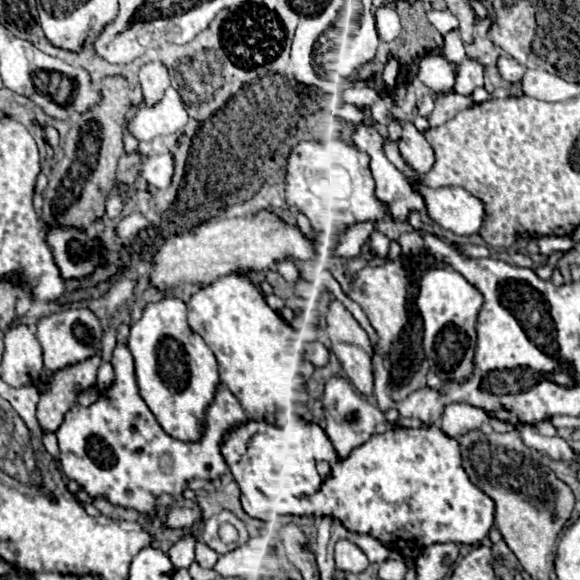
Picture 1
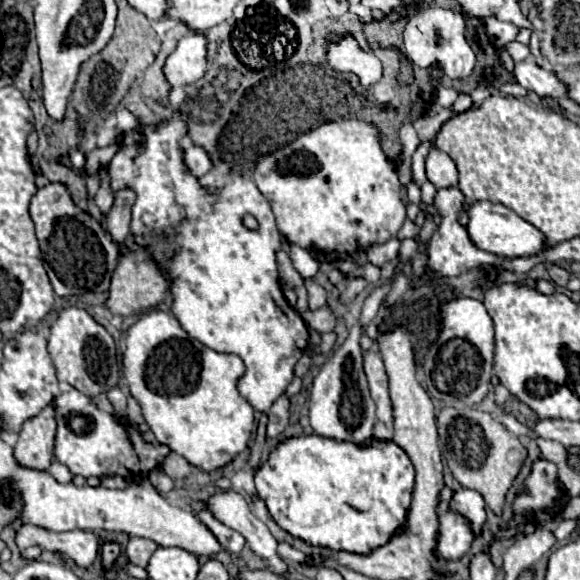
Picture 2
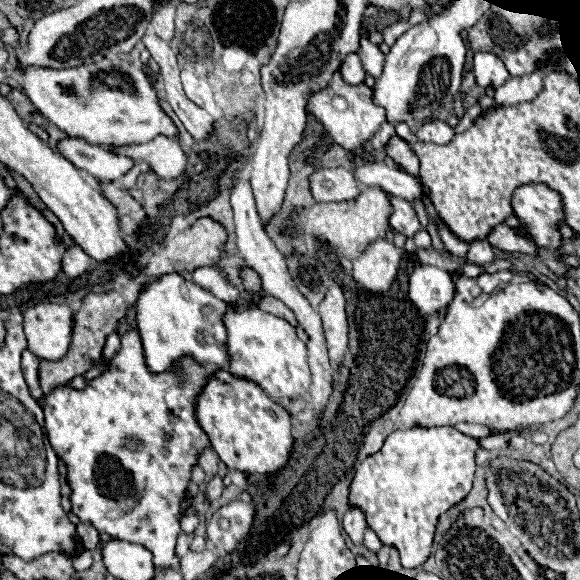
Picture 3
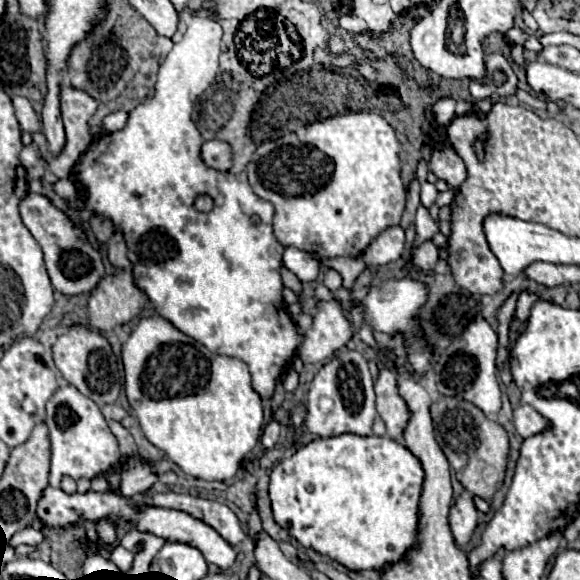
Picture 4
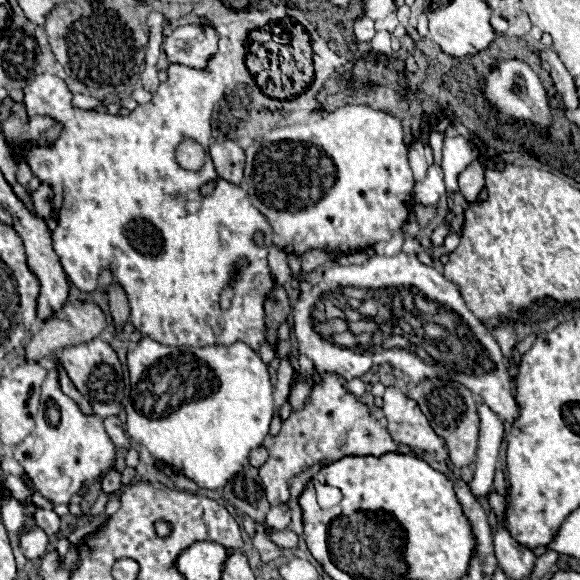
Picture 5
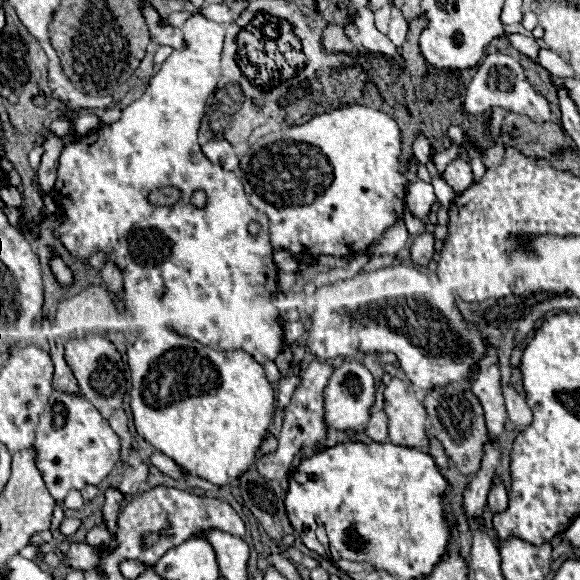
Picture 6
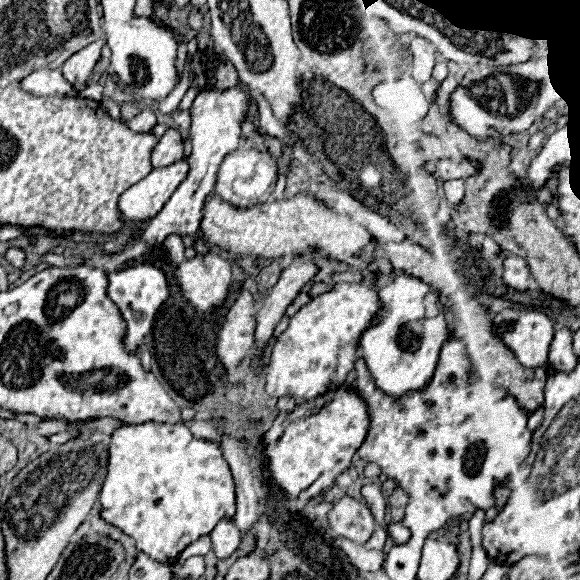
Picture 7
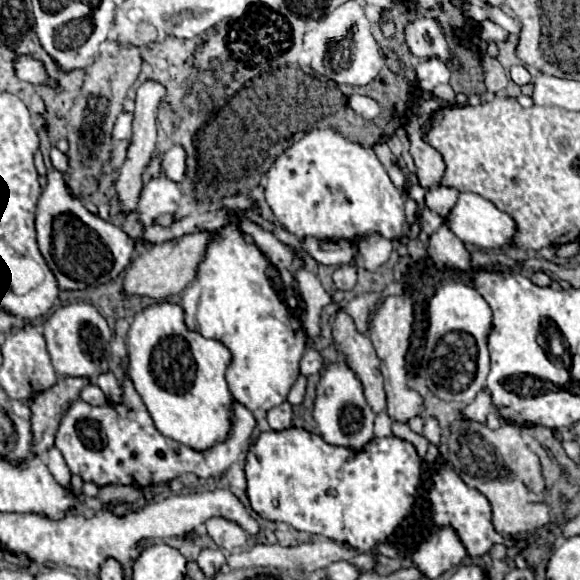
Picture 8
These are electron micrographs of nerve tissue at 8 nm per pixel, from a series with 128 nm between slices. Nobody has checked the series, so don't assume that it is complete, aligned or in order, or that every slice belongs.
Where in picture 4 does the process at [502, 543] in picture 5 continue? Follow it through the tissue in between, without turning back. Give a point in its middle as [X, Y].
[522, 571]

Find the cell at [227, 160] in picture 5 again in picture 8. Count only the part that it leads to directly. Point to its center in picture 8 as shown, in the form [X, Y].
[174, 165]

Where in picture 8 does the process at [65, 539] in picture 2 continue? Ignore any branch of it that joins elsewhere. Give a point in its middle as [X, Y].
[85, 541]

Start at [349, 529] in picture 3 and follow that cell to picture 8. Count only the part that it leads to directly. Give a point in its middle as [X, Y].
[339, 575]

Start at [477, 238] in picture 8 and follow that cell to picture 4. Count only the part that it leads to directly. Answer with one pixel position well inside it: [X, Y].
[517, 244]

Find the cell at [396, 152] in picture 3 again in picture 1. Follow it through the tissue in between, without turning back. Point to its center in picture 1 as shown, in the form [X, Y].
[418, 152]

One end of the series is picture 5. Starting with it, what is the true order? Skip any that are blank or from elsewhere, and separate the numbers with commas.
5, 6, 4, 2, 8, 1, 7, 3

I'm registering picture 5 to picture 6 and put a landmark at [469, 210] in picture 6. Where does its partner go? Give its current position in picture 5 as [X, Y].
[473, 209]

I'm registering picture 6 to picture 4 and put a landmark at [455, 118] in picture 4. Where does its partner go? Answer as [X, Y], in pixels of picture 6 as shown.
[451, 119]

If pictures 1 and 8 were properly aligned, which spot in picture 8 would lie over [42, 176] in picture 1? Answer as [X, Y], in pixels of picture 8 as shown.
[43, 171]

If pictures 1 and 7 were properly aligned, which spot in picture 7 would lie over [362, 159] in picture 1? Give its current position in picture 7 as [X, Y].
[215, 159]

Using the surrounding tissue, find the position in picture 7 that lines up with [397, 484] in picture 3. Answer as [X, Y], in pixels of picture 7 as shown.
[180, 479]

